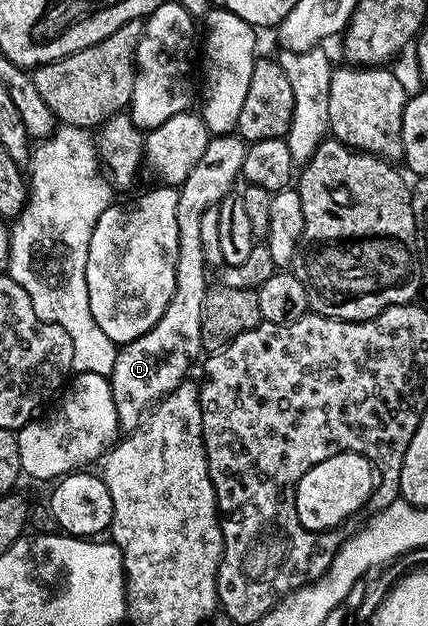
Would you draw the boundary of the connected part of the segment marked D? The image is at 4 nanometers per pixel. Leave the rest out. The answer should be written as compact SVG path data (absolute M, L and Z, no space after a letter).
M238 134L212 135L211 140L205 146L205 154L201 154L201 162L189 170L189 178L185 178L183 184L178 185L179 197L177 198L177 266L175 267L175 289L173 298L169 298L169 306L165 306L165 314L151 327L141 338L122 345L115 353L113 370L109 377L113 394L124 405L132 404L137 411L146 413L154 403L169 395L178 384L188 379L191 363L198 358L199 352L204 351L201 342L201 306L207 297L209 281L209 269L205 262L205 250L201 250L201 214L205 210L219 205L232 191L231 183L240 179L247 153L247 144Z

